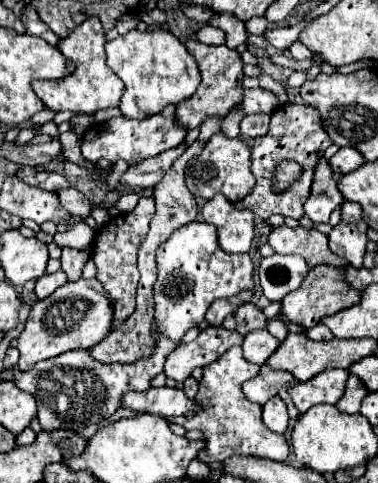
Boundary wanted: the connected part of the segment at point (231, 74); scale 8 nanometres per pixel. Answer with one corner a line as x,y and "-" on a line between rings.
195,39
187,41
185,45
189,49
189,53
195,57
201,77
203,77
195,95
189,97
187,101
179,103
177,113
175,113
177,123
191,131
191,129
199,127
201,121
205,121
205,117
213,117
213,115
225,117
243,101
243,61
241,61
241,55
237,51
229,49
227,45
211,47
201,41
195,41

